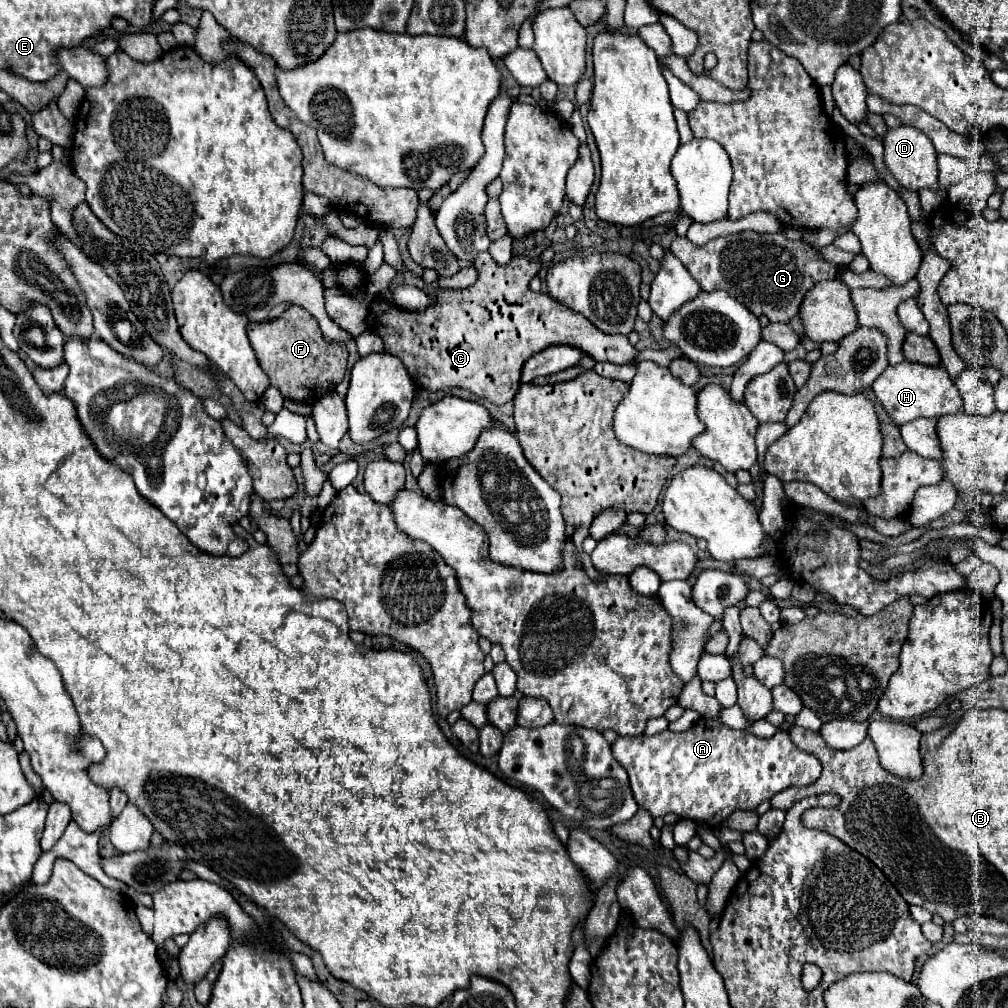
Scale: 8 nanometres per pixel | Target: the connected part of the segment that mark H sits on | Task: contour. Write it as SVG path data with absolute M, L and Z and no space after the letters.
M904 360L902 364L888 366L874 380L872 390L878 402L888 412L888 416L898 426L912 422L920 416L944 416L944 414L954 414L962 410L962 398L942 366L920 366L920 364L912 364Z

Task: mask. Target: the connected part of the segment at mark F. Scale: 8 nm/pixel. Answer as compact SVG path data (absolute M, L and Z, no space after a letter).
M290 306L280 318L250 322L248 338L260 368L286 400L300 404L316 404L324 394L334 392L346 374L348 350L344 346L328 346L322 338L318 322L300 306Z

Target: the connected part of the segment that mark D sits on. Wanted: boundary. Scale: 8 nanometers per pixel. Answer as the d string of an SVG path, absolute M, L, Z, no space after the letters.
M898 126L884 136L884 166L906 190L938 190L938 166L932 140L914 126Z

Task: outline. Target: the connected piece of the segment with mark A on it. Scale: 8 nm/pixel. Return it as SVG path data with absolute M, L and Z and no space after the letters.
M700 718L700 722L696 722L688 732L680 732L680 734L670 732L670 730L664 730L664 732L654 734L654 736L644 736L644 734L640 734L640 736L618 736L618 738L614 740L614 744L612 744L612 754L614 754L614 758L624 766L624 770L628 772L630 784L632 784L632 792L634 792L634 798L636 798L636 802L638 802L640 808L646 808L654 818L656 818L656 816L664 816L664 814L668 814L668 812L674 812L676 816L680 816L682 819L710 824L710 826L720 826L722 820L726 820L734 810L756 810L758 804L762 804L764 800L770 800L776 792L780 792L780 790L784 790L784 788L790 788L790 786L808 786L808 784L812 784L814 780L818 780L818 778L820 778L820 772L822 772L820 762L818 762L812 754L806 754L806 752L798 750L798 748L792 744L788 732L776 732L772 738L756 738L756 736L752 736L752 734L748 734L748 732L732 730L732 728L720 724L718 720L712 720L712 718Z

